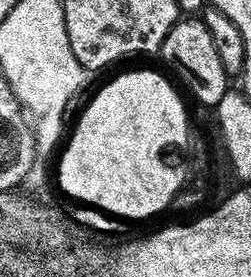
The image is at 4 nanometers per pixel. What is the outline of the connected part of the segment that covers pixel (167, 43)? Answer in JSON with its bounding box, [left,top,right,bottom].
[158,17,230,109]

